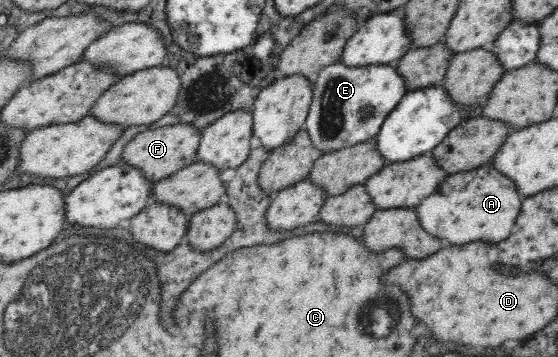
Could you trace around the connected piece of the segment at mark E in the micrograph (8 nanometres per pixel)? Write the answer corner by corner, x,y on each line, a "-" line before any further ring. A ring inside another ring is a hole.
341,60
320,70
312,86
313,98
305,119
305,129
316,149
323,153
374,139
383,121
407,92
397,64
350,67
-
364,105
373,107
375,114
371,118
359,119
358,111

